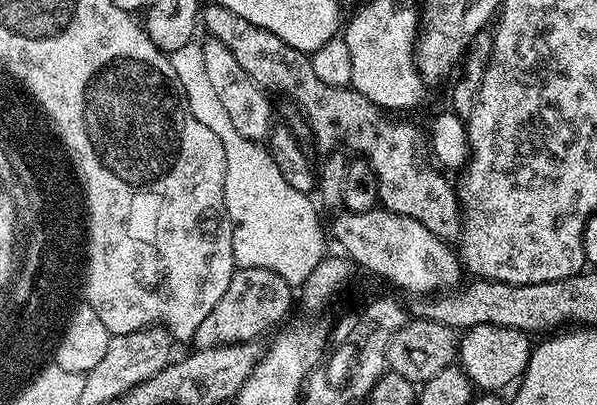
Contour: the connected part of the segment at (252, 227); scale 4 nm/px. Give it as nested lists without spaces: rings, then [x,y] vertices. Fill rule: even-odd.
[[[201,44],[180,47],[180,51],[169,54],[169,59],[172,71],[176,71],[176,79],[180,79],[180,87],[192,115],[196,115],[204,127],[216,131],[220,144],[224,146],[224,203],[230,222],[234,224],[232,251],[235,266],[243,269],[264,267],[268,271],[276,271],[276,275],[291,287],[305,285],[308,275],[322,261],[322,247],[326,241],[328,243],[327,236],[322,235],[319,206],[280,175],[280,167],[273,161],[269,148],[244,139],[244,135],[236,131],[205,71]]]

